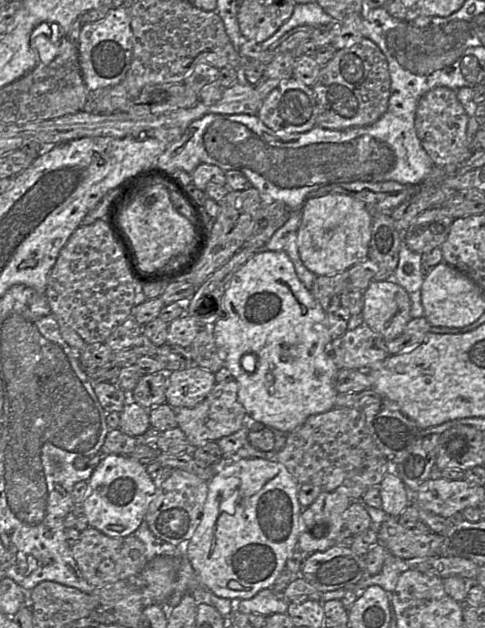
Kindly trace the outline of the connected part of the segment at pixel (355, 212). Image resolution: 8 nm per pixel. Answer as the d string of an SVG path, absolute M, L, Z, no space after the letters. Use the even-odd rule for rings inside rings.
M342 193L308 197L302 206L297 247L305 267L316 276L334 275L368 257L373 217L363 203Z

